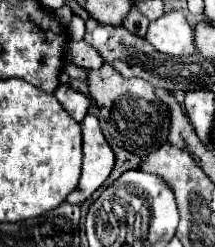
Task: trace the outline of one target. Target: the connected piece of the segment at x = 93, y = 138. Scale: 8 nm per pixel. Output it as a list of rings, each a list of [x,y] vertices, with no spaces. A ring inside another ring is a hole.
[[[86,115],[82,121],[82,137],[84,137],[84,163],[82,177],[78,187],[68,195],[70,205],[82,205],[110,175],[114,169],[114,151],[104,139],[100,131],[100,123],[96,115]]]

